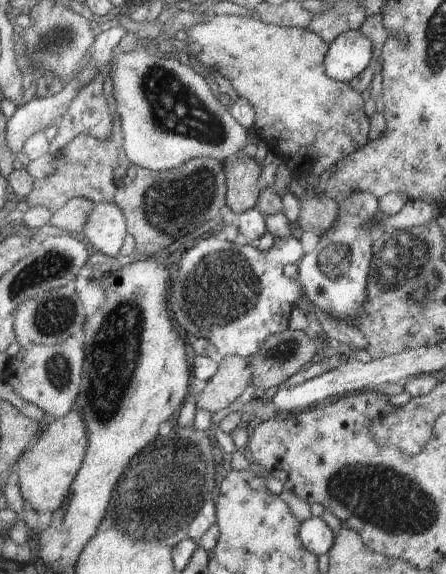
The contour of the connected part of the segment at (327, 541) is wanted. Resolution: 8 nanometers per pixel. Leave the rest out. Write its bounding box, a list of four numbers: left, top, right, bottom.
[299,516,335,556]

